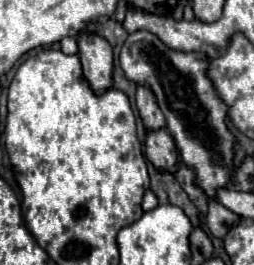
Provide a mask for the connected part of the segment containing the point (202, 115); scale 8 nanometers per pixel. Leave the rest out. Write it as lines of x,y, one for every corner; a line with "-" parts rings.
137,30
125,40
119,62
129,80
151,86
159,108
167,118
167,128
181,150
183,162
195,168
197,184
207,192
207,196
213,196
217,188
225,186
233,178
233,170
229,170
233,162
233,134
225,126
227,106
219,100
211,80
205,76
209,64
207,58
175,52
155,34

